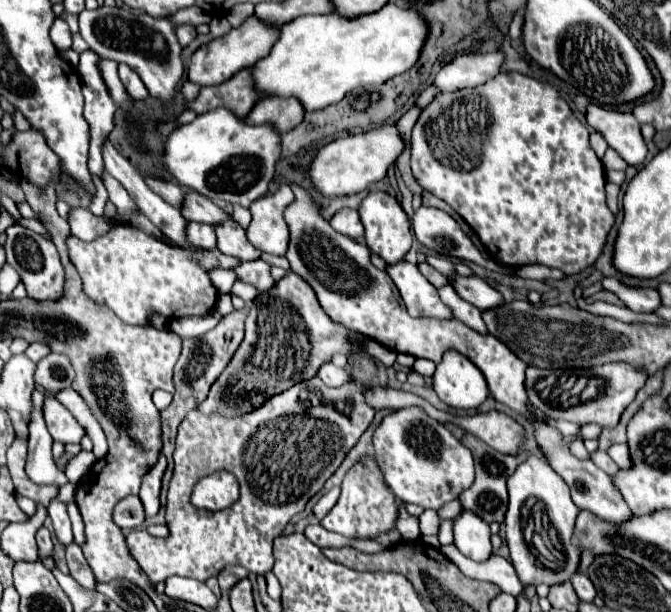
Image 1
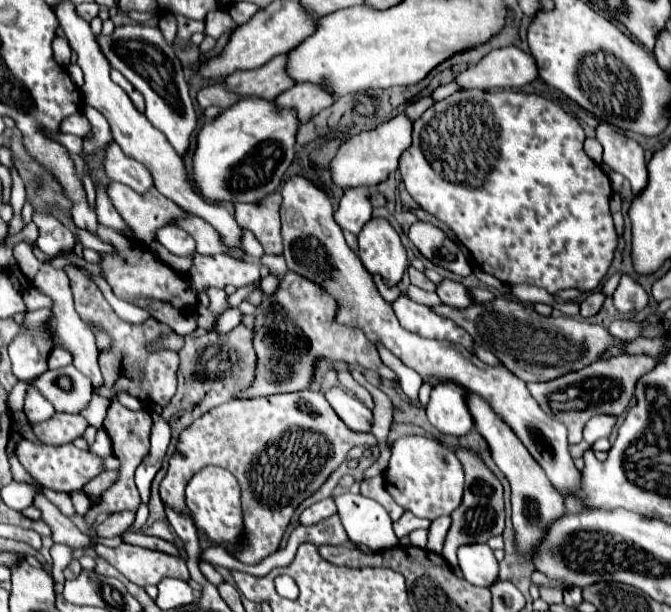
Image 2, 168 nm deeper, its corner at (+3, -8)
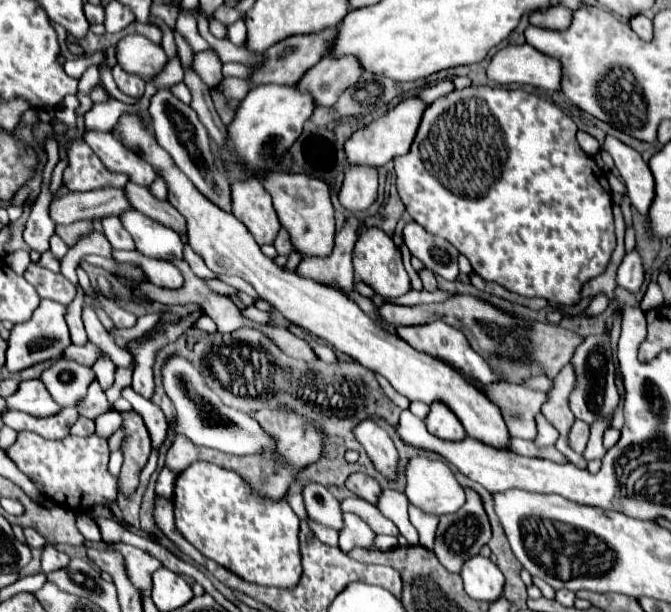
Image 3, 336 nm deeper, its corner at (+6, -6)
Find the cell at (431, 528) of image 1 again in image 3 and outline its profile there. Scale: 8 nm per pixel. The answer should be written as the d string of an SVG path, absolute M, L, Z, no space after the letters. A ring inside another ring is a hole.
M391 489L383 491L379 495L379 501L377 501L377 509L381 511L381 515L385 509L385 517L397 525L399 533L407 539L407 543L419 545L419 535L407 517L407 507L409 507L409 501L405 499L405 495L399 491L391 491Z

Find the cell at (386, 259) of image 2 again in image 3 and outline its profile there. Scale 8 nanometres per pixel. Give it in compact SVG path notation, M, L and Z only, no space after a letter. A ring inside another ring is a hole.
M371 227L371 229L365 229L355 245L355 251L353 251L353 263L355 263L355 273L357 277L367 283L375 293L379 295L393 295L393 297L401 297L405 295L407 291L411 291L411 285L409 285L409 275L403 267L403 261L401 261L401 251L399 247L393 243L393 239L377 229L377 227Z

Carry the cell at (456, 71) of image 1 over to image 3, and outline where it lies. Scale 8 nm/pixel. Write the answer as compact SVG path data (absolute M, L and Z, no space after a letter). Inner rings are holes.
M525 43L501 49L491 59L487 75L497 83L519 83L549 91L561 91L563 67L559 59L543 55L541 51Z

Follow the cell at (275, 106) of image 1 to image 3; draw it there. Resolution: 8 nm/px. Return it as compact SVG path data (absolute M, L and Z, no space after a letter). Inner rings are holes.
M343 55L339 59L325 57L311 67L299 81L303 91L311 91L317 105L335 105L345 89L357 83L363 67L355 55Z

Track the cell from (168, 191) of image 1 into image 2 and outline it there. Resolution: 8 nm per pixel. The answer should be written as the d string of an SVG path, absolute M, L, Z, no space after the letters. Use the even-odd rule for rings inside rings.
M110 143L106 151L104 167L106 167L106 175L110 177L110 181L124 183L138 193L146 193L154 187L154 179L148 173L148 169L136 159L126 157L116 143Z

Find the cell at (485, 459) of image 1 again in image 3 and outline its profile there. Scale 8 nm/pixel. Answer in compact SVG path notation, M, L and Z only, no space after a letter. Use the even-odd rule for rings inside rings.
M465 489L467 491L467 503L461 507L461 511L453 513L453 515L441 515L439 517L439 527L437 527L437 535L435 535L435 547L433 553L437 555L439 563L449 571L449 573L459 573L463 563L475 555L479 555L479 549L489 541L491 537L491 525L489 519L483 511L481 499L475 491Z

